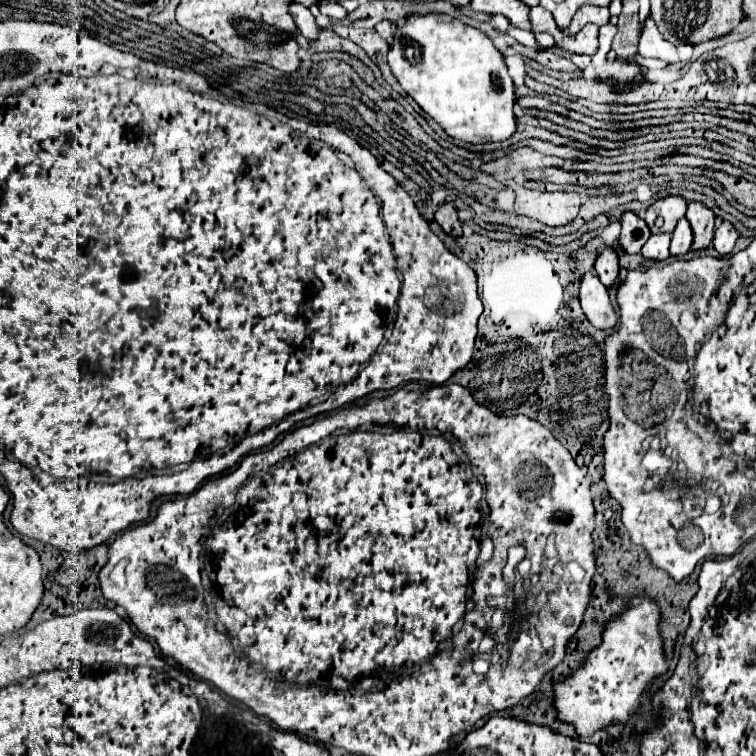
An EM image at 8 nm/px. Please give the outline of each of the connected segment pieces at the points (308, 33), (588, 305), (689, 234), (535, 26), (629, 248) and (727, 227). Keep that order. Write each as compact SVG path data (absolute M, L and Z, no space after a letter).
M291 3L289 11L291 11L291 17L295 19L295 25L297 25L299 31L305 35L305 39L309 39L309 41L315 39L319 27L317 27L317 23L315 23L311 11L309 11L305 5L301 5L301 3Z
M587 271L581 277L579 301L581 301L581 307L583 307L585 315L587 315L587 319L595 327L607 329L607 327L615 327L617 325L617 315L615 315L613 305L609 301L607 287L599 281L595 271Z
M683 217L679 219L671 237L671 255L685 255L691 249L691 243L693 243L693 231L689 221Z
M529 7L529 11L531 11L531 31L551 33L555 37L555 33L559 31L559 27L555 27L555 19L551 19L551 15L543 7Z
M625 211L621 217L621 237L619 243L627 253L639 253L645 241L649 239L649 227L647 223L633 211Z
M721 221L719 227L715 229L715 237L713 237L713 247L721 253L727 255L733 251L733 245L737 241L739 233L735 231L735 227L729 221Z

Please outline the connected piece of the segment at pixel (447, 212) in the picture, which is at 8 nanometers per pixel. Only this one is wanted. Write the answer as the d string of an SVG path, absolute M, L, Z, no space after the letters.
M453 203L439 205L435 211L435 221L443 227L447 235L453 235L453 237L461 235L461 221L457 217L457 209L453 207Z

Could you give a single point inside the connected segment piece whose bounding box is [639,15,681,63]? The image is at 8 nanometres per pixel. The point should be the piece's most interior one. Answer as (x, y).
(651, 44)

